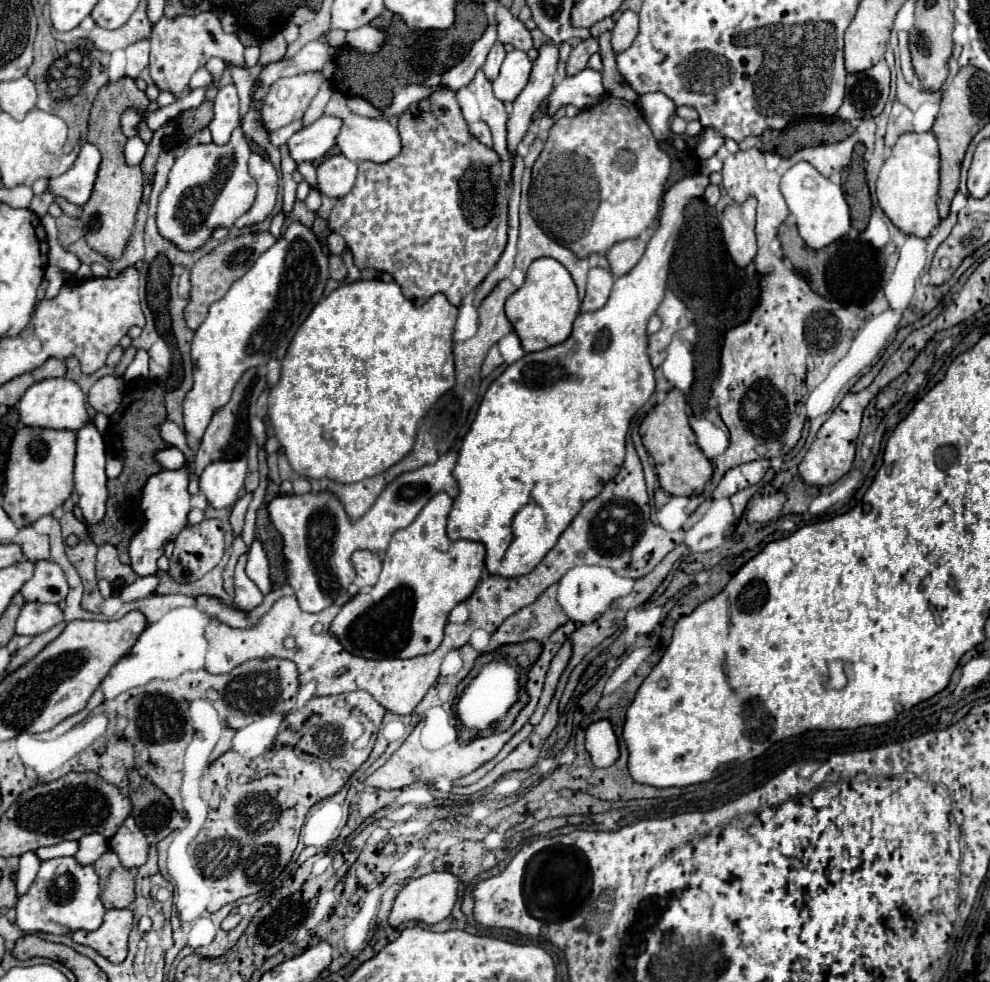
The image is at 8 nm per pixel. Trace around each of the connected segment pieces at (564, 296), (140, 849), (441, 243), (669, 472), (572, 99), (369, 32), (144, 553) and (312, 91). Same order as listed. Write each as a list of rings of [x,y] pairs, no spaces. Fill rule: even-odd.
[[[553,258],[535,260],[525,276],[525,284],[507,298],[505,314],[513,324],[521,346],[525,352],[539,352],[567,340],[573,328],[573,320],[579,314],[581,300],[577,296],[577,286],[563,264]]]
[[[129,816],[121,824],[119,832],[109,840],[109,848],[119,856],[125,868],[139,868],[147,860],[149,844],[145,840],[145,834],[137,828],[135,820]]]
[[[441,88],[413,106],[423,108],[423,116],[415,120],[411,108],[399,116],[399,156],[387,164],[375,164],[369,160],[361,162],[357,182],[351,192],[339,198],[333,206],[329,226],[345,238],[359,270],[375,268],[389,272],[403,288],[403,294],[415,304],[425,304],[433,294],[441,292],[453,306],[459,306],[463,296],[473,292],[485,280],[505,250],[509,228],[507,204],[511,192],[503,180],[499,154],[471,136],[455,92]]]
[[[669,390],[667,398],[657,404],[643,420],[639,432],[643,438],[643,446],[655,460],[657,478],[665,492],[673,496],[691,496],[701,494],[705,484],[713,474],[713,464],[703,456],[695,442],[695,432],[689,426],[689,416],[686,412],[687,401],[681,390]]]
[[[585,68],[575,76],[567,76],[563,78],[551,92],[551,96],[547,98],[547,112],[555,114],[557,108],[573,104],[579,110],[591,108],[595,104],[601,102],[601,98],[605,96],[605,88],[601,82],[601,72],[593,70],[593,68]]]
[[[363,26],[363,28],[355,28],[347,32],[347,44],[359,52],[375,54],[381,50],[383,42],[385,42],[385,32],[373,26]]]
[[[187,466],[181,470],[163,470],[151,476],[143,488],[141,508],[145,514],[143,528],[131,538],[129,554],[131,554],[131,568],[137,576],[151,576],[157,572],[157,558],[163,554],[167,542],[175,540],[175,536],[187,526],[187,514],[191,510],[189,492],[187,492]]]
[[[309,72],[279,78],[275,84],[271,84],[261,108],[265,130],[275,132],[293,120],[301,120],[323,82],[325,78],[321,72]]]

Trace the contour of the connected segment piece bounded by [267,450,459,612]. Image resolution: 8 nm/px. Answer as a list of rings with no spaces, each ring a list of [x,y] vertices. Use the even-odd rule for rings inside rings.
[[[449,450],[435,464],[427,464],[419,470],[405,472],[397,476],[377,498],[373,508],[357,522],[351,522],[341,506],[341,502],[331,492],[303,494],[303,496],[277,496],[267,506],[269,518],[279,534],[287,534],[287,558],[295,558],[297,580],[295,596],[303,612],[321,612],[331,606],[343,590],[343,602],[349,600],[349,584],[355,580],[355,570],[349,562],[351,554],[359,548],[369,548],[373,552],[383,552],[391,536],[407,528],[411,520],[421,512],[421,508],[437,492],[447,492],[451,498],[459,494],[459,486],[453,478],[457,452]],[[295,550],[295,552],[293,552]],[[295,554],[295,556],[293,556]]]

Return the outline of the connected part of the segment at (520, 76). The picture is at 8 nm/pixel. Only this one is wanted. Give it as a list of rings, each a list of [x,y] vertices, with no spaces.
[[[511,50],[501,64],[499,78],[493,82],[495,98],[501,102],[513,102],[525,88],[529,74],[531,74],[531,60],[527,58],[527,54],[521,50]]]

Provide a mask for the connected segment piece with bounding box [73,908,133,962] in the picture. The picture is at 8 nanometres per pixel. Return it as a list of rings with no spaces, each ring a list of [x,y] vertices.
[[[129,908],[123,910],[107,910],[105,920],[99,930],[73,932],[73,940],[77,944],[89,946],[111,962],[123,962],[127,956],[127,936],[133,926],[133,912]]]

